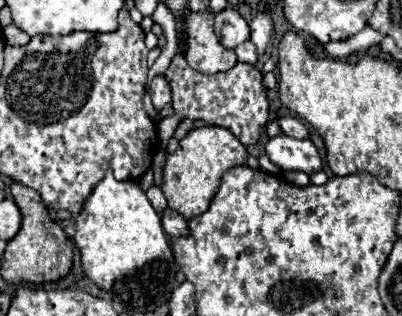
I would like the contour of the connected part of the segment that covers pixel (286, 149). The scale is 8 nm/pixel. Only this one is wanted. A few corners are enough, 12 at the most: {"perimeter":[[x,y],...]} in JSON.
{"perimeter":[[277,135],[265,153],[281,171],[313,175],[323,159],[311,139]]}

